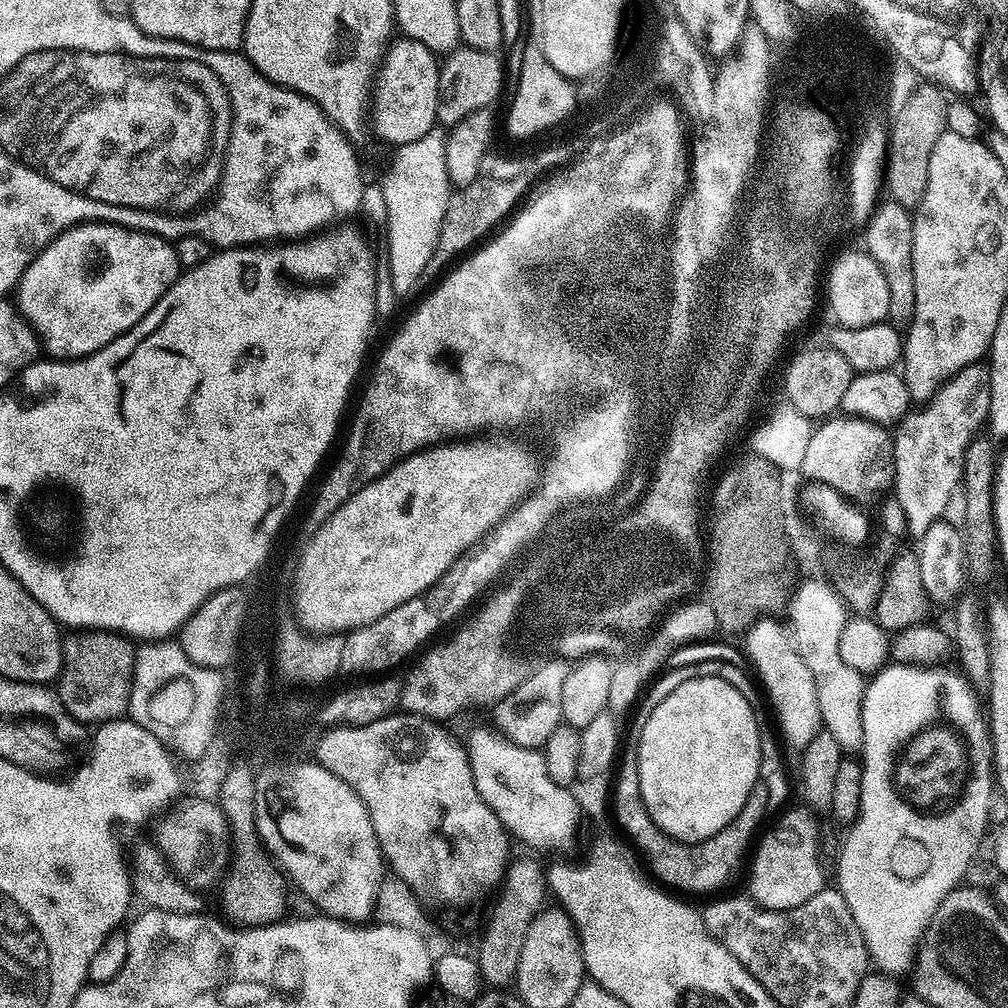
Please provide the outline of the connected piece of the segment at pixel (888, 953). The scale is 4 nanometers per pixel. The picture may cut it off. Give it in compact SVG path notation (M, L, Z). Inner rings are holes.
M889 663L867 681L862 702L862 730L864 731L864 747L862 749L862 802L860 813L844 845L840 848L840 861L836 864L836 880L841 894L846 898L846 906L854 914L858 922L858 930L862 930L862 938L868 947L868 959L879 971L900 978L903 972L911 973L916 962L916 949L920 947L920 939L928 928L930 918L938 910L942 898L950 894L961 883L960 880L968 872L976 851L980 848L980 839L988 828L988 815L992 812L992 792L994 796L994 769L992 767L992 737L990 725L982 706L976 702L977 695L972 686L959 671L943 672L940 666L913 666L911 664Z

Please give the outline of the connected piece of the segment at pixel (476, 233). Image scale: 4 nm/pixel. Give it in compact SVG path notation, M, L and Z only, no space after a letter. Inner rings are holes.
M475 179L470 185L457 187L451 193L445 217L442 218L437 246L434 250L436 256L432 254L432 264L428 264L428 272L424 272L424 276L430 282L435 281L457 257L475 249L493 229L503 225L512 216L517 205L525 199L529 188L530 184L525 179L511 180L508 183L481 183Z

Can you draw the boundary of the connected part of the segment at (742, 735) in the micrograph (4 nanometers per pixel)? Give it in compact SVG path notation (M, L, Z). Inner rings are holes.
M703 676L702 678L693 678L691 682L682 682L682 686L678 686L678 690L673 690L670 693L670 698L665 698L654 709L654 714L650 714L650 718L642 721L639 729L640 741L637 746L637 766L641 797L644 799L644 806L650 814L650 818L667 835L672 836L675 840L696 844L700 840L718 834L718 830L726 827L736 817L738 810L742 810L742 806L746 806L746 798L750 798L750 790L760 779L758 722L754 718L754 708L750 706L750 702L746 702L746 698L742 698L742 694L738 694L738 690L734 690L734 686L730 686L730 682L722 682L722 678L717 676Z

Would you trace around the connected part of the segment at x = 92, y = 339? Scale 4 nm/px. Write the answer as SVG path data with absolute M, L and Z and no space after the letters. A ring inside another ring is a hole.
M81 222L67 228L47 244L26 266L20 283L14 289L15 307L25 323L32 328L37 341L49 357L58 360L78 360L91 356L114 338L130 331L162 298L182 269L176 249L163 236L124 228L119 222L87 224Z

